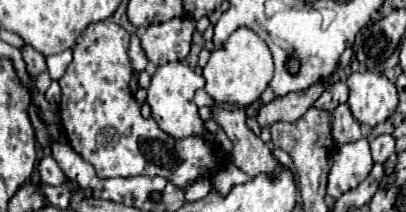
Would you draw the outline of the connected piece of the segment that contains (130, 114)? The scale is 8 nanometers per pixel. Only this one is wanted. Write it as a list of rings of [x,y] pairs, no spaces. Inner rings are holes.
[[[97,22],[83,30],[73,60],[59,80],[61,84],[61,124],[69,144],[93,164],[99,178],[161,176],[185,188],[193,180],[217,174],[225,162],[215,146],[203,136],[173,140],[153,118],[143,118],[129,88],[133,68],[127,56],[129,32],[115,22]]]

